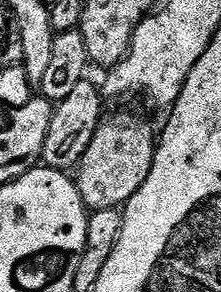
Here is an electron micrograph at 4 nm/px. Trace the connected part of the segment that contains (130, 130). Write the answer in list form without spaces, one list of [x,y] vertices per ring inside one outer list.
[[[115,114],[104,117],[99,123],[97,132],[85,148],[85,156],[80,160],[77,173],[74,175],[75,187],[79,190],[79,195],[83,205],[88,211],[100,210],[101,208],[122,208],[126,206],[129,199],[135,195],[137,188],[145,184],[149,172],[153,168],[153,156],[157,145],[157,130],[151,127],[151,122],[147,118],[142,118],[139,114]]]

